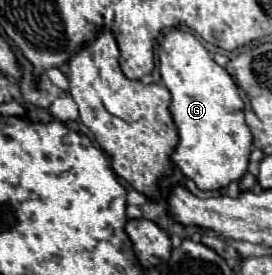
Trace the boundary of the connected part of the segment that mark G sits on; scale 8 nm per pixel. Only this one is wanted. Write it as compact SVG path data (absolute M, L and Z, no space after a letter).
M172 29L163 37L159 45L159 65L161 65L159 67L161 79L171 91L171 101L173 101L171 113L179 131L179 145L171 155L173 163L183 171L185 177L193 179L199 189L217 191L227 187L231 181L239 181L247 173L253 137L245 123L245 113L243 113L245 103L239 95L235 81L229 77L229 73L225 73L223 67L219 67L213 61L213 57L197 37L181 29Z

